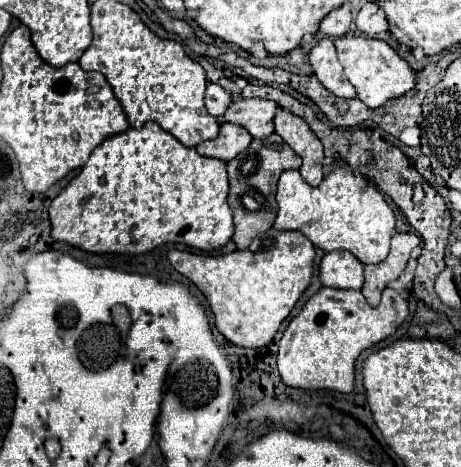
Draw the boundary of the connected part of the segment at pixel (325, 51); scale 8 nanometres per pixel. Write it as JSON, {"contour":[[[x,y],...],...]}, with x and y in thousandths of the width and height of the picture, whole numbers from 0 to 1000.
{"contour":[[[696,84],[679,109],[670,113],[670,135],[679,143],[683,165],[731,208],[761,212],[770,208],[766,182],[744,161],[744,143],[731,126],[731,109],[722,84]]]}

